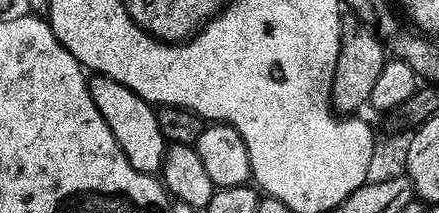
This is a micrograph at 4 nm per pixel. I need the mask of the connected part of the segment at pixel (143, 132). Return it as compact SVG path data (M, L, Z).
M96 74L88 77L89 93L107 126L115 134L115 142L123 150L127 162L135 166L135 170L157 174L162 171L162 164L167 147L165 132L161 129L161 124L157 121L154 105L150 104L135 90L123 86L123 82L115 82L115 78L110 76L99 76Z

